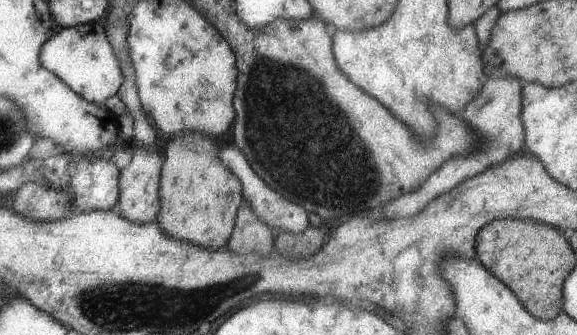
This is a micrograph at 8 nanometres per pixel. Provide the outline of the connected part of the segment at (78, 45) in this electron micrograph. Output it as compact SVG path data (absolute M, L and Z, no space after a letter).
M96 22L84 23L73 27L61 27L58 32L44 41L38 53L39 63L54 76L57 76L68 88L71 88L79 97L86 102L102 105L107 98L114 96L123 81L119 60L115 55L112 45L107 39L104 27Z

